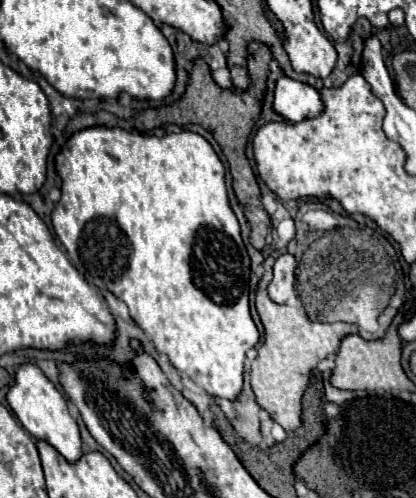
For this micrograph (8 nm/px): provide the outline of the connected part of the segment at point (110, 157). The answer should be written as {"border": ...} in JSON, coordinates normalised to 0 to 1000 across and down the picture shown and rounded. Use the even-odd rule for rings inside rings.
{"border":[[[221,253],[173,269],[144,305],[130,317],[135,349],[149,361],[149,398],[125,422],[125,454],[139,470],[144,486],[163,502],[163,518],[188,546],[202,546],[221,558],[221,566],[240,578],[264,582],[279,598],[288,598],[308,622],[317,643],[351,667],[385,711],[399,711],[409,727],[452,751],[481,779],[490,779],[505,795],[529,795],[563,803],[582,783],[582,751],[587,751],[587,719],[601,699],[611,699],[625,683],[625,671],[601,639],[601,610],[596,610],[596,562],[601,562],[601,518],[577,478],[572,442],[548,410],[543,365],[538,365],[538,333],[514,305],[514,297],[471,265],[438,261],[428,269],[394,269],[394,273],[361,273],[308,265],[298,257],[255,257],[255,253]]]}

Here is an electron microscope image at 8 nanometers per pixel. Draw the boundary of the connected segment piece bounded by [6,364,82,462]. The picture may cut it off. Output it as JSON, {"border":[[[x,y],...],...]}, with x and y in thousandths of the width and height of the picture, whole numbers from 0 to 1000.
{"border":[[[53,731],[38,739],[34,771],[24,775],[14,803],[29,827],[43,835],[48,851],[96,884],[125,892],[163,928],[183,928],[197,916],[197,884],[183,843],[163,827],[163,807],[144,791],[144,783],[106,755],[106,747],[82,731]]]}

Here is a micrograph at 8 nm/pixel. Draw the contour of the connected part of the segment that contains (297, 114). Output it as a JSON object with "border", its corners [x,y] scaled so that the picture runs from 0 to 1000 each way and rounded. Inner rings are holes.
{"border":[[[668,157],[659,177],[654,217],[692,245],[726,245],[736,237],[755,237],[774,229],[769,185],[750,173],[702,161],[702,157]]]}

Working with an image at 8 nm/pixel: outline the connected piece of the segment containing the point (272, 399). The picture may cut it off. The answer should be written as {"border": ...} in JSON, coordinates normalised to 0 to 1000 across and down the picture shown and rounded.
{"border":[[[644,518],[635,526],[635,554],[615,586],[615,627],[639,667],[635,667],[635,687],[620,699],[620,715],[606,727],[601,771],[625,819],[635,819],[649,831],[649,839],[697,871],[721,855],[721,803],[740,775],[750,739],[769,723],[808,711],[817,683],[832,671],[861,671],[865,659],[856,651],[832,651],[832,647],[803,647],[803,651],[750,647],[731,618],[673,614],[654,606],[639,590],[639,574],[654,558],[654,522],[659,518]]]}

